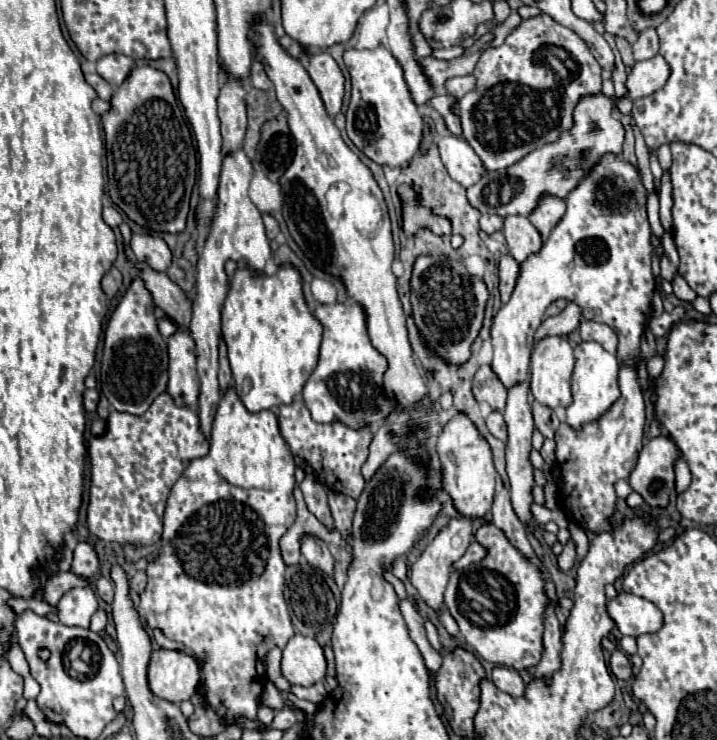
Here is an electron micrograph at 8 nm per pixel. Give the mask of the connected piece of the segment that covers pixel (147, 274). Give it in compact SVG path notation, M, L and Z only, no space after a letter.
M122 223L120 225L120 233L122 233L122 239L124 239L124 253L126 253L126 259L140 271L140 279L144 281L146 289L150 291L154 303L172 319L176 321L186 333L190 333L188 329L188 323L190 323L190 317L192 317L192 299L174 283L170 281L170 277L166 273L156 273L150 265L138 261L130 249L130 237L132 237L132 231L128 227L128 223Z

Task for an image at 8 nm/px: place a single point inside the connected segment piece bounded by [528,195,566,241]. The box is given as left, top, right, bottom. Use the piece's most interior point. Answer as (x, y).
(550, 209)

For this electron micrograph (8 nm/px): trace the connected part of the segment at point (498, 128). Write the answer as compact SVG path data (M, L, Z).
M540 13L538 17L524 19L514 29L502 47L486 49L474 69L476 87L460 99L462 137L484 161L488 171L506 169L526 157L530 151L554 143L560 135L574 125L574 107L582 97L598 95L602 91L602 69L592 57L586 43L570 29L558 25L552 17Z

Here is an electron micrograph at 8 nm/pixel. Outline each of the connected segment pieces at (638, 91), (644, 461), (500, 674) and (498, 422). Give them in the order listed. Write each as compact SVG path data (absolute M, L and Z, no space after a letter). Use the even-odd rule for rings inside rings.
M656 55L646 61L638 61L626 79L628 97L630 99L648 97L658 89L662 89L668 77L670 77L670 65L664 61L662 55Z
M658 435L654 439L650 439L644 445L644 449L640 451L636 467L632 469L628 483L632 485L632 489L636 493L642 495L642 499L648 507L660 507L660 509L668 507L670 495L674 493L674 461L676 461L678 455L680 453L678 453L676 445L672 445L672 439L666 437L666 435Z
M494 667L492 681L500 691L504 691L512 697L522 697L526 691L524 679L518 675L518 671L514 671L510 667Z
M492 411L488 417L486 417L486 425L488 425L488 429L490 429L490 433L502 440L507 440L507 428L506 423L504 423L504 417L502 417L502 413L500 411Z

